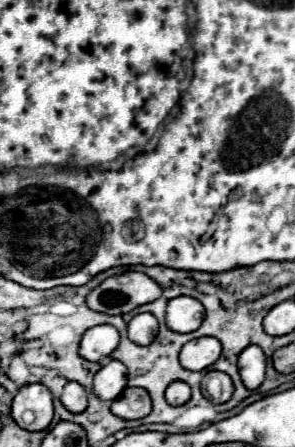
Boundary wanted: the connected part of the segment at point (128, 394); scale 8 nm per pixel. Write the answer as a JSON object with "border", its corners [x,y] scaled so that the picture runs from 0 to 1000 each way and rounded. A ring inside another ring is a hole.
{"border":[[[431,866],[376,906],[376,924],[417,937],[485,937],[512,924],[512,888],[478,866]]]}

